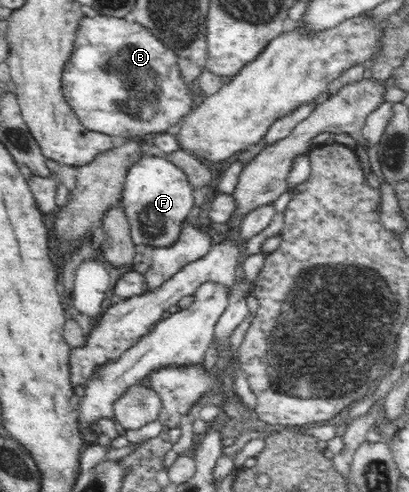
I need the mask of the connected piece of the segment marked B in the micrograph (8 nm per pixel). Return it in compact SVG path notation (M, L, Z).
M112 16L85 17L80 22L76 31L76 39L73 42L73 52L69 62L64 67L61 81L68 106L71 106L81 124L91 132L102 133L108 136L120 136L124 139L156 132L168 132L174 126L179 126L182 119L192 111L192 98L194 95L190 94L189 90L183 85L183 79L179 73L179 68L177 68L176 53L166 48L148 29L144 29L144 26L138 25L136 22L127 22L122 18L113 18Z

